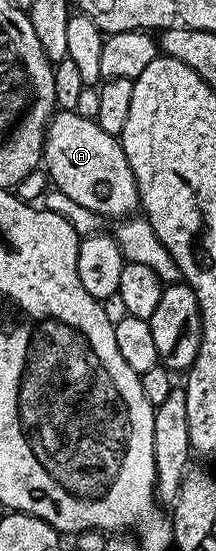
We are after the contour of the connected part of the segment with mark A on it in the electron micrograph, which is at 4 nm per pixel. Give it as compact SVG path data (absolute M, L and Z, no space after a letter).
M58 110L46 123L46 143L42 149L42 157L53 189L68 196L68 200L76 200L80 208L88 208L88 212L103 219L122 218L139 209L138 185L128 164L128 156L124 156L122 151L121 141L115 135L104 132L104 128L100 128L93 117L85 118L78 110Z

